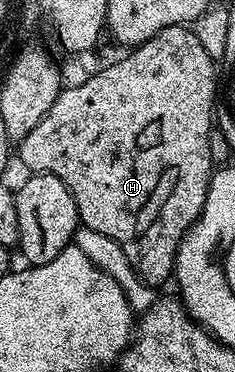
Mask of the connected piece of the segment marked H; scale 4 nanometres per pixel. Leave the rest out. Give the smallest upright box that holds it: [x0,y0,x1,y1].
[19,25,218,284]

